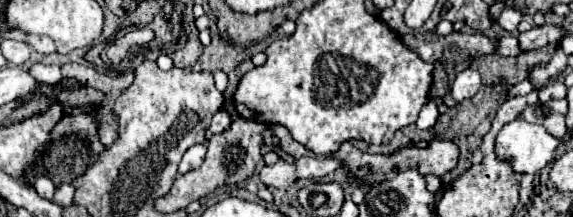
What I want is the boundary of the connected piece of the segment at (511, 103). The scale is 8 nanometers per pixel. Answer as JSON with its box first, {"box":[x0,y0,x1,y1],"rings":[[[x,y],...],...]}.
{"box":[488,90,538,138],"rings":[[[532,90],[532,92],[526,94],[526,96],[516,96],[516,98],[512,98],[512,100],[506,100],[506,102],[500,106],[500,110],[498,110],[498,114],[496,114],[496,118],[494,118],[492,128],[490,128],[488,134],[494,134],[494,138],[496,138],[498,132],[502,130],[502,126],[506,126],[508,122],[516,120],[528,106],[532,106],[532,104],[536,104],[536,102],[538,102],[538,92],[536,92],[536,90]]]}

